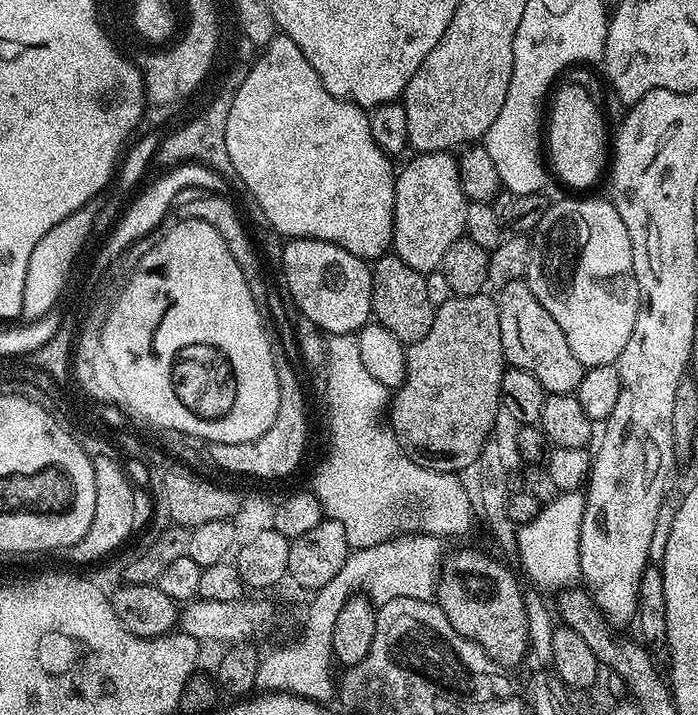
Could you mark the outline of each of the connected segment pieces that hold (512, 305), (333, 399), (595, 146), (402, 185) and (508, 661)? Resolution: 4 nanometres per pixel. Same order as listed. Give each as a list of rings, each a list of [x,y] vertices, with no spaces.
[[[527,279],[515,280],[503,285],[499,292],[500,333],[502,334],[502,350],[505,361],[511,367],[521,368],[534,374],[534,378],[538,378],[538,382],[542,382],[544,391],[549,394],[553,392],[575,393],[576,388],[582,382],[586,366],[576,357],[574,350],[570,350],[570,342],[566,342],[566,334],[562,334],[558,322],[554,322],[554,318],[550,318],[550,314],[542,306],[542,302],[538,302],[538,298],[532,292],[531,283]]]
[[[349,334],[346,336],[329,335],[327,337],[327,374],[328,374],[328,390],[326,400],[328,400],[328,432],[332,435],[332,449],[328,452],[328,461],[320,468],[320,488],[318,487],[318,495],[320,503],[324,506],[325,517],[329,520],[337,520],[342,522],[342,526],[346,526],[346,538],[349,545],[353,549],[362,549],[373,547],[384,540],[391,540],[397,535],[398,530],[401,533],[428,533],[430,535],[448,538],[448,536],[460,536],[463,532],[468,532],[472,528],[472,500],[468,497],[468,492],[464,489],[464,484],[459,480],[459,475],[444,472],[431,472],[428,468],[423,468],[420,464],[415,464],[406,451],[405,445],[401,443],[395,432],[386,423],[386,409],[390,404],[389,389],[382,386],[382,382],[378,382],[378,378],[374,378],[370,374],[370,370],[366,370],[366,366],[362,366],[362,354],[358,354],[358,342],[356,336]]]
[[[568,84],[565,88],[558,88],[546,112],[546,152],[550,157],[550,168],[560,175],[562,183],[572,188],[588,188],[606,168],[604,116],[595,98],[582,85]]]
[[[451,151],[447,152],[422,152],[413,155],[413,160],[405,166],[404,169],[399,169],[396,177],[396,201],[394,202],[394,218],[392,219],[392,248],[394,249],[395,255],[402,258],[402,262],[406,262],[406,266],[410,266],[414,270],[425,274],[434,273],[439,269],[440,263],[444,261],[444,255],[446,250],[450,250],[450,246],[454,241],[459,240],[461,236],[465,235],[464,227],[466,226],[466,210],[470,203],[467,196],[464,195],[462,186],[460,185],[460,165],[457,157],[453,155]]]
[[[460,552],[443,565],[434,600],[458,634],[474,641],[492,661],[507,670],[523,662],[530,634],[524,592],[506,565],[480,552]]]

